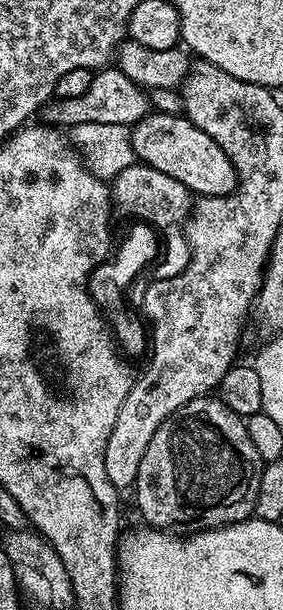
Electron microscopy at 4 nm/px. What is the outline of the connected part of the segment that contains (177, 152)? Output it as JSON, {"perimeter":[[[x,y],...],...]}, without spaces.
{"perimeter":[[[148,112],[138,119],[130,127],[131,142],[138,161],[147,166],[157,168],[157,172],[165,172],[165,176],[173,176],[181,184],[185,184],[188,191],[210,196],[213,194],[228,193],[237,182],[237,175],[229,156],[213,141],[205,131],[197,128],[182,113],[165,112],[165,114],[155,114]]]}

